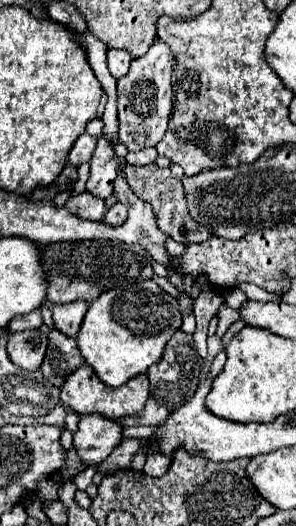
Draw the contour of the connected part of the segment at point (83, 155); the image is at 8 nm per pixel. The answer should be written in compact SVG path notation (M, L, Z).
M84 133L84 135L74 143L74 147L72 147L70 155L68 155L68 163L72 163L72 165L82 165L82 163L90 161L96 145L98 145L98 139L96 139L96 137L90 137L88 133Z

